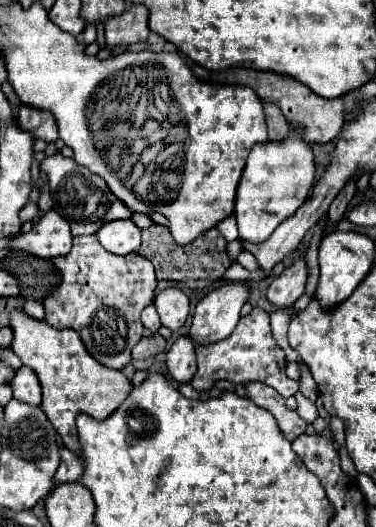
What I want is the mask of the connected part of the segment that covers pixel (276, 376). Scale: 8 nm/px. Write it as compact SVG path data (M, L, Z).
M257 307L251 311L251 315L239 319L235 331L227 339L217 341L207 347L197 347L195 351L197 351L197 373L191 381L191 385L197 391L209 391L221 379L231 381L235 385L261 381L261 383L273 387L275 391L279 391L279 395L285 399L299 391L299 383L291 381L285 375L287 359L285 359L283 349L273 339L269 313L261 311Z

